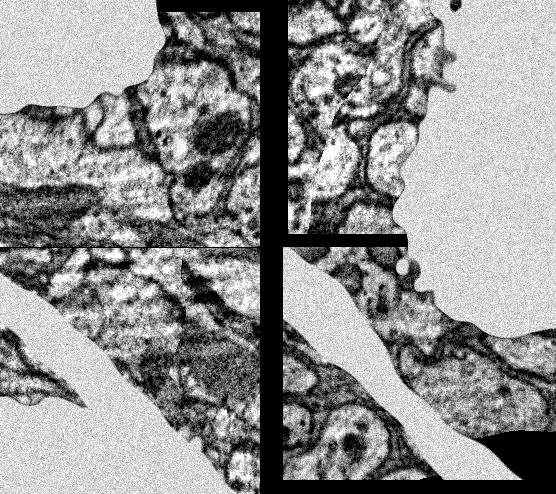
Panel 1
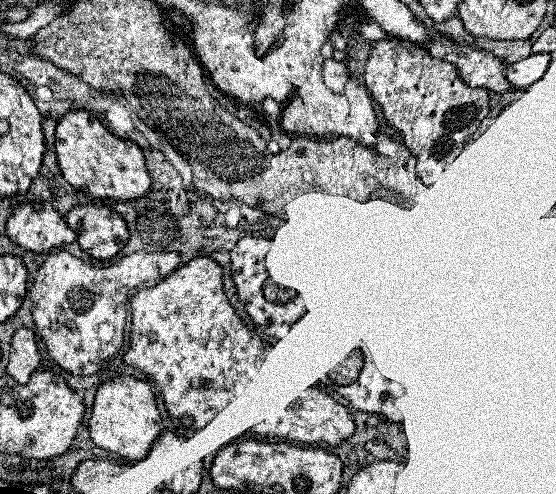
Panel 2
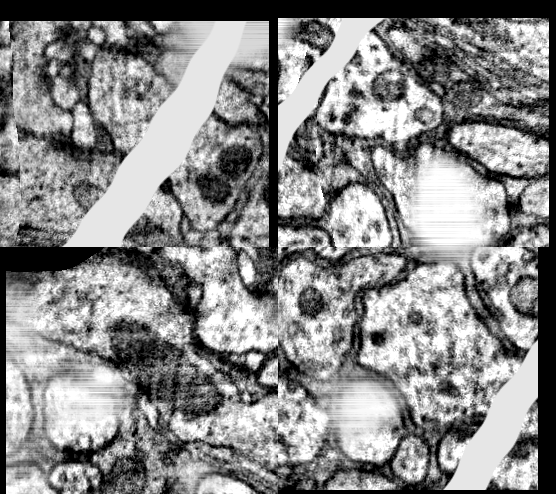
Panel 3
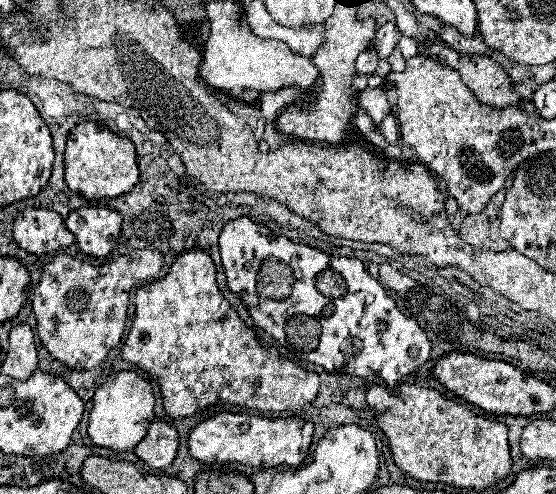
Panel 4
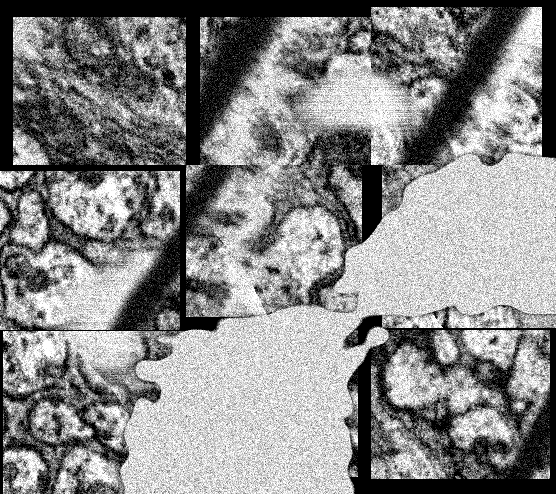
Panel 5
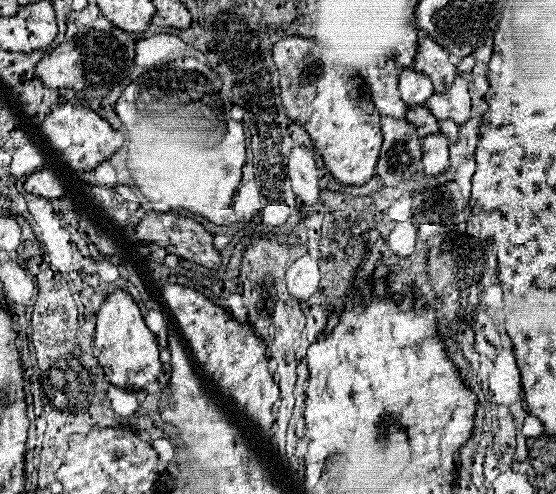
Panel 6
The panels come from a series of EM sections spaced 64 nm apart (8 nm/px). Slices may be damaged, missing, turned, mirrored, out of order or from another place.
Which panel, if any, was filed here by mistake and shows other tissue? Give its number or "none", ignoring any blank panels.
6

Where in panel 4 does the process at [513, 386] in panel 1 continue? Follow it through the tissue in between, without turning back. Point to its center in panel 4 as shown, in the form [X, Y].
[433, 439]

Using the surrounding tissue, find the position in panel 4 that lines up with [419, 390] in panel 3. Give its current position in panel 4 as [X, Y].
[174, 384]

